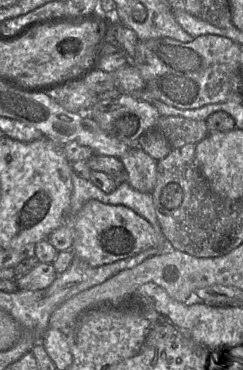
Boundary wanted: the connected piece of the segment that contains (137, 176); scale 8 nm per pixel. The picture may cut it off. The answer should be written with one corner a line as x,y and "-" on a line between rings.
130,147
120,157
127,172
127,182
140,192
151,193
157,178
157,160
140,147

